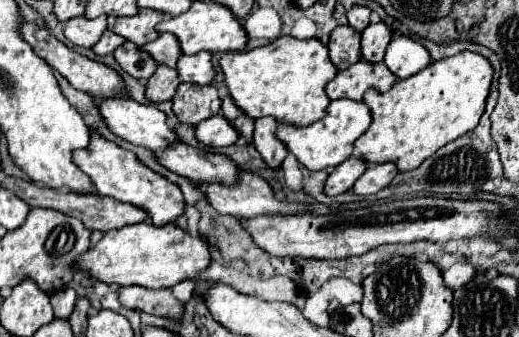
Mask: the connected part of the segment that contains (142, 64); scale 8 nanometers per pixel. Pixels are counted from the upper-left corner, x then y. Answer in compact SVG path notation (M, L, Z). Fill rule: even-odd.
M129 41L119 45L113 51L113 57L119 63L119 67L135 79L149 79L151 73L155 73L155 69L157 69L155 61L151 61L151 57L147 57L147 53L139 53L137 45L131 45Z

